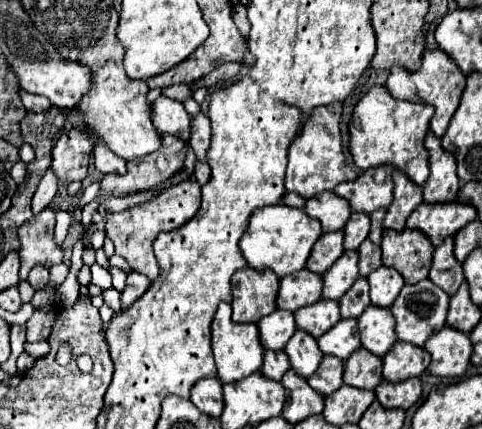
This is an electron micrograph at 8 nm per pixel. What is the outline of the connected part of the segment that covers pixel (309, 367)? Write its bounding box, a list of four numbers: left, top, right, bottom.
[283,329,323,379]

